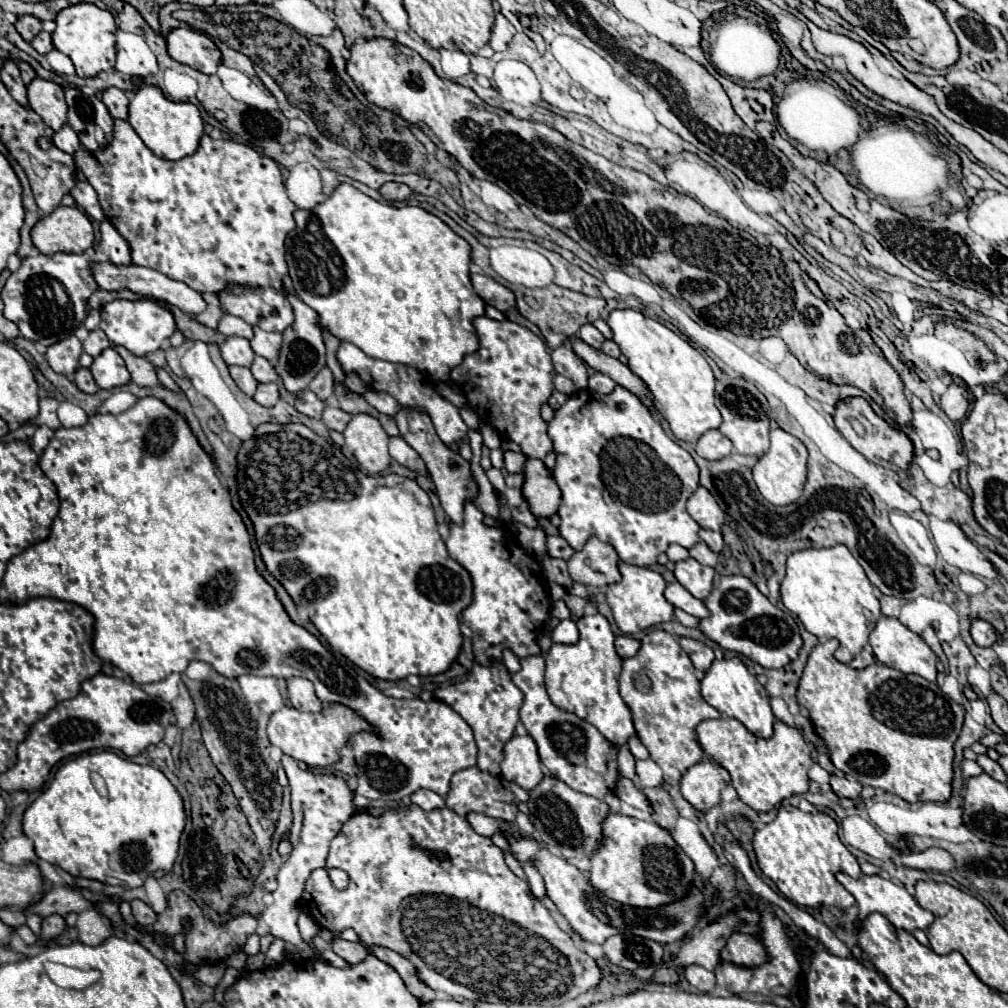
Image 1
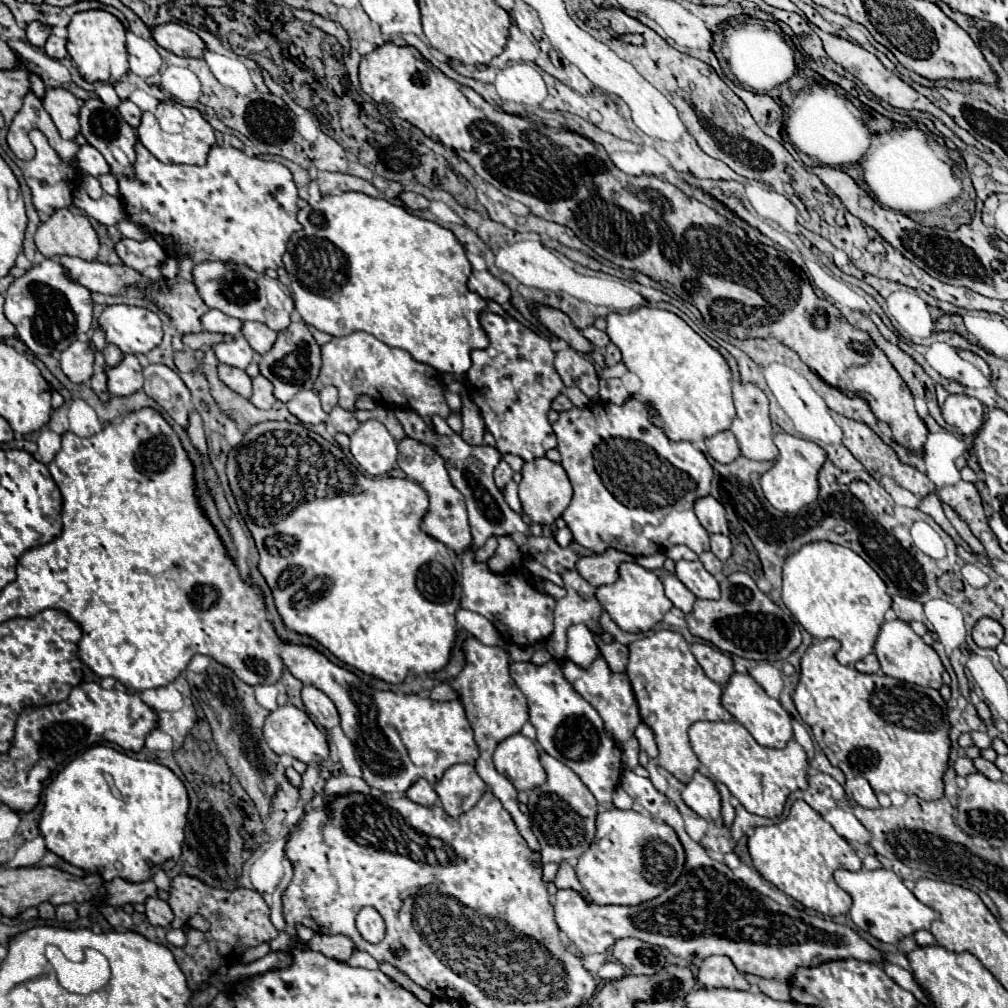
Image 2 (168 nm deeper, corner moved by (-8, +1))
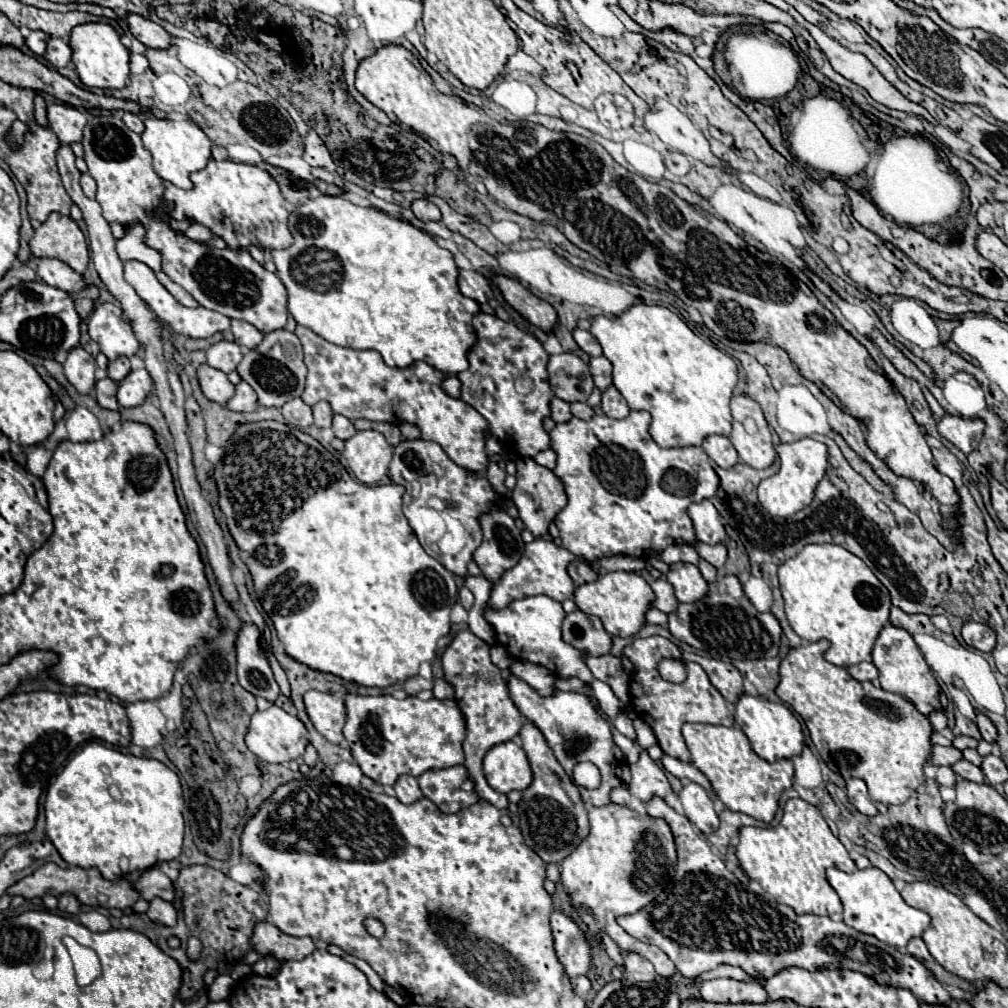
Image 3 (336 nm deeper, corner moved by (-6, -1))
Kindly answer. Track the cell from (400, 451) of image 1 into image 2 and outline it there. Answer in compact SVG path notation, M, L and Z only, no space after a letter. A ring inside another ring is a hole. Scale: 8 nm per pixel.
M404 438L398 442L398 466L428 492L430 512L426 514L426 518L422 522L424 532L428 532L436 540L444 542L452 552L462 554L470 546L470 540L472 540L470 528L468 528L466 504L464 504L464 496L452 486L450 476L444 468L444 460L430 446L422 444L418 440L412 440L412 438Z

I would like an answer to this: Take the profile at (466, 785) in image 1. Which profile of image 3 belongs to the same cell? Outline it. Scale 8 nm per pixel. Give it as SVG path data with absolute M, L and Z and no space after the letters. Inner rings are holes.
M464 766L426 770L418 776L418 784L422 794L446 814L460 812L478 802L478 796L474 796L474 784L470 784Z

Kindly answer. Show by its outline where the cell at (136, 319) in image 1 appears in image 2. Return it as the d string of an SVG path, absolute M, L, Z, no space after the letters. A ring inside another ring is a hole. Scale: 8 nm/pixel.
M106 306L98 316L106 330L106 342L116 344L124 354L148 354L162 342L162 318L138 306Z

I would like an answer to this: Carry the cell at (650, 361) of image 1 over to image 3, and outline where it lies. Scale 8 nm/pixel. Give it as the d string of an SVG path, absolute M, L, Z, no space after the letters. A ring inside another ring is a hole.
M634 304L630 306L626 312L622 312L620 316L594 316L592 318L592 326L590 326L590 334L600 342L604 356L612 362L612 376L614 376L614 386L616 390L626 398L630 410L646 410L652 414L652 424L650 424L650 436L654 438L654 442L660 448L682 448L682 446L700 446L702 440L706 436L712 434L720 434L720 436L730 436L732 430L732 416L730 416L730 398L734 392L734 386L738 382L738 370L736 364L730 356L726 356L724 352L720 352L716 346L706 344L702 338L698 338L680 318L678 314L674 314L672 310L664 308L664 306L648 306L648 304Z

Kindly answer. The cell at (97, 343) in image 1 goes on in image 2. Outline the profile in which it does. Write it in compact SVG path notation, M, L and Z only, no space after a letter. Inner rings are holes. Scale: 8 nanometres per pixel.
M106 344L106 348L102 350L102 354L104 354L104 358L106 358L106 364L108 364L108 366L118 364L118 362L120 362L120 358L122 358L120 348L118 348L118 346L112 346L112 344Z

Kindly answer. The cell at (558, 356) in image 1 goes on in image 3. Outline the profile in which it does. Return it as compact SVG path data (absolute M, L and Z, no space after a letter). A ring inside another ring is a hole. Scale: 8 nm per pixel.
M564 352L550 356L548 374L554 396L568 404L586 402L594 390L590 368L576 354Z

